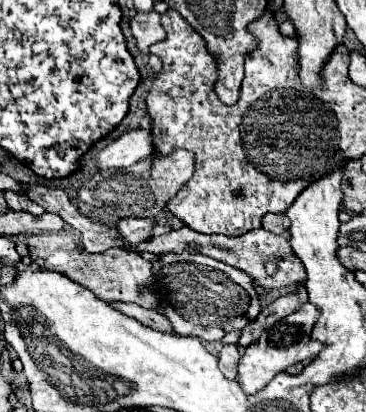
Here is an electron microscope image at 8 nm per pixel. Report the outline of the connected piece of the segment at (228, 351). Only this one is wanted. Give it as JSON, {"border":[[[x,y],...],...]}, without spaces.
{"border":[[[228,344],[222,348],[220,352],[220,372],[228,378],[234,380],[236,378],[236,366],[238,366],[238,346],[236,344]]]}

